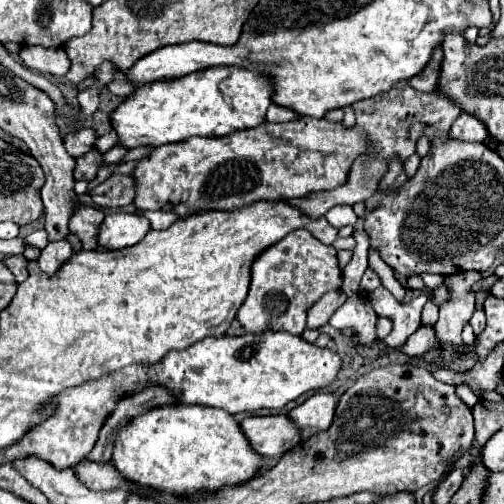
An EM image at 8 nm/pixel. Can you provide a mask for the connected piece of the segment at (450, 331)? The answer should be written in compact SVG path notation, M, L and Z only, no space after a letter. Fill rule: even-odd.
M467 270L453 276L445 276L443 286L449 292L449 298L439 306L439 320L435 332L439 342L459 342L463 324L469 322L475 308L473 284L481 280L481 272Z

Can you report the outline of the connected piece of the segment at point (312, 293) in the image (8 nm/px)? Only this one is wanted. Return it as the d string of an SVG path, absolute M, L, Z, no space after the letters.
M293 230L277 244L265 248L251 266L249 296L237 312L237 320L245 332L285 330L301 334L305 330L307 310L327 292L341 290L343 272L333 246L317 240L309 230Z

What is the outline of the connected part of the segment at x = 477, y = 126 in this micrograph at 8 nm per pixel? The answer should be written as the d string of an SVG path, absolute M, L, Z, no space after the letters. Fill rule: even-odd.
M463 112L451 126L451 132L457 132L457 140L467 140L467 142L483 142L487 134L485 122L475 118L473 114Z

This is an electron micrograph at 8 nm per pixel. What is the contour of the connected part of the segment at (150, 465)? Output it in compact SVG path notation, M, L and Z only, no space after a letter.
M165 404L149 408L119 430L113 464L127 480L143 488L191 494L197 490L215 492L225 484L247 482L263 462L251 450L239 424L225 410L195 404Z

